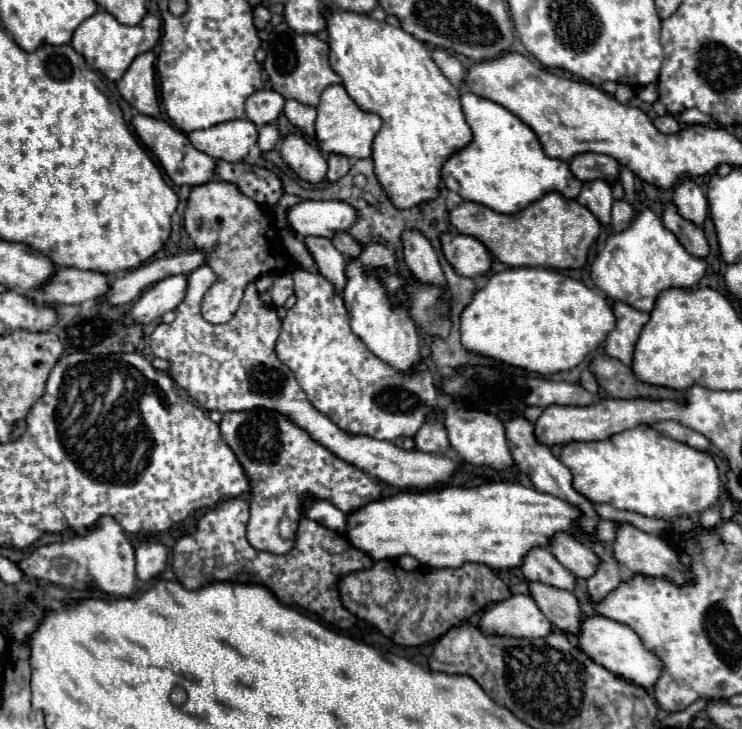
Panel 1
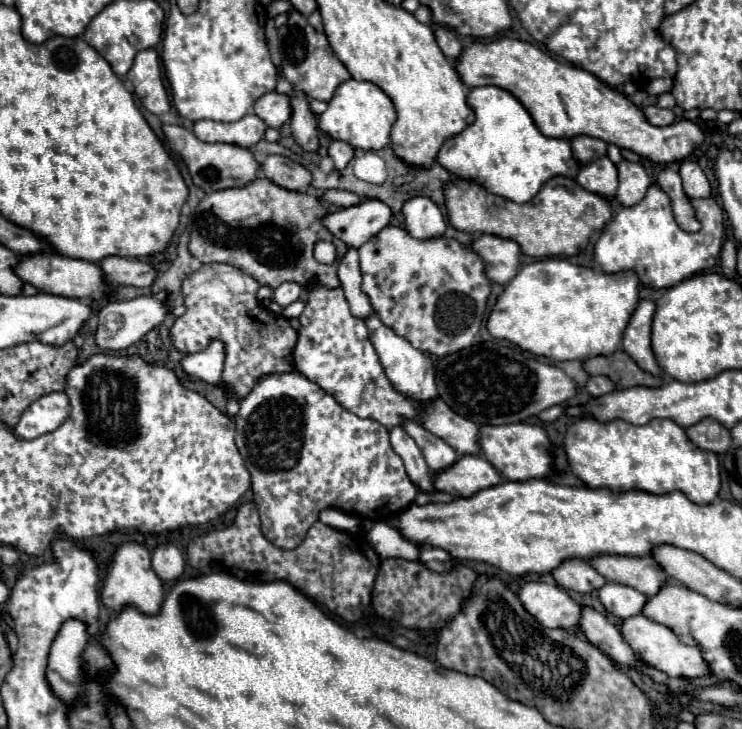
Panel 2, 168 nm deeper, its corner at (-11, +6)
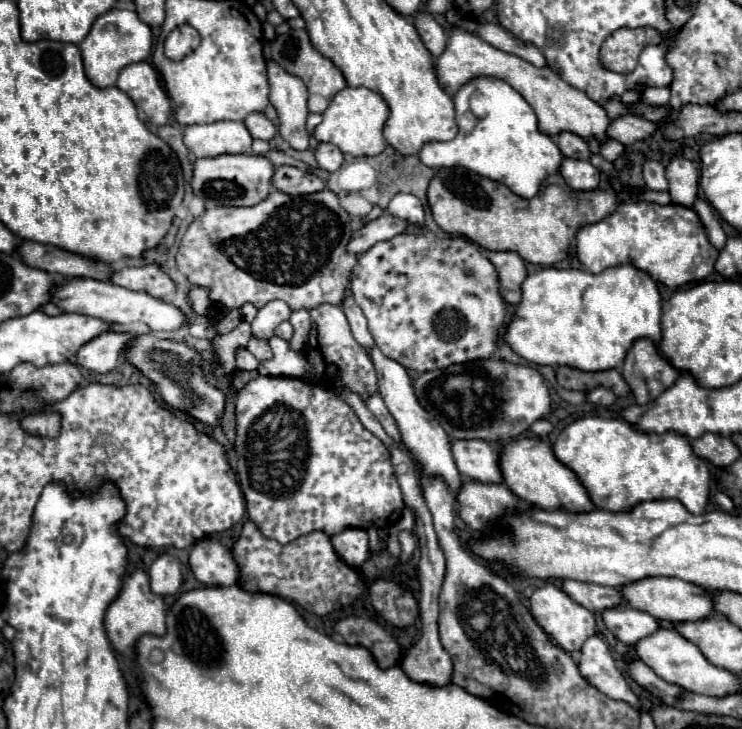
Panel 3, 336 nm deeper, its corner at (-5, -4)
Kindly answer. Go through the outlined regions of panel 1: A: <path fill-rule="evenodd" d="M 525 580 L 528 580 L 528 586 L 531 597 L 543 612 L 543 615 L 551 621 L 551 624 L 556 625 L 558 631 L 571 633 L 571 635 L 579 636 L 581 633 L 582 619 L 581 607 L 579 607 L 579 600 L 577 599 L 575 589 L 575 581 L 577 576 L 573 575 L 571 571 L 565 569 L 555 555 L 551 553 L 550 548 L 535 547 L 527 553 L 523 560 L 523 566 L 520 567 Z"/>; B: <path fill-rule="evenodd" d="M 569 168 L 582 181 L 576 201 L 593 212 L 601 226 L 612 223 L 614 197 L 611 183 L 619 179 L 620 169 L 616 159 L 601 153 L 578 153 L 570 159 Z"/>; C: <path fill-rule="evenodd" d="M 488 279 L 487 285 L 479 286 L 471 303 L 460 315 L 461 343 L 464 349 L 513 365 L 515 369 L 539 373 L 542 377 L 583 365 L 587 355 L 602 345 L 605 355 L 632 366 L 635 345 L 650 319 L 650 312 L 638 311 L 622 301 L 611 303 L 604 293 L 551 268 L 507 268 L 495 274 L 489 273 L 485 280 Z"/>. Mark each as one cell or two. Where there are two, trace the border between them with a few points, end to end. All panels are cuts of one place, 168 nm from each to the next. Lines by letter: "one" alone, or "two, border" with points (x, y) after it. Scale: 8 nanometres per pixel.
A: two, border (529, 582), (542, 582), (572, 592)
B: two, border (582, 182), (593, 178), (604, 178), (610, 183)
C: two, border (613, 303), (611, 308), (615, 317), (615, 325), (604, 338), (603, 344)

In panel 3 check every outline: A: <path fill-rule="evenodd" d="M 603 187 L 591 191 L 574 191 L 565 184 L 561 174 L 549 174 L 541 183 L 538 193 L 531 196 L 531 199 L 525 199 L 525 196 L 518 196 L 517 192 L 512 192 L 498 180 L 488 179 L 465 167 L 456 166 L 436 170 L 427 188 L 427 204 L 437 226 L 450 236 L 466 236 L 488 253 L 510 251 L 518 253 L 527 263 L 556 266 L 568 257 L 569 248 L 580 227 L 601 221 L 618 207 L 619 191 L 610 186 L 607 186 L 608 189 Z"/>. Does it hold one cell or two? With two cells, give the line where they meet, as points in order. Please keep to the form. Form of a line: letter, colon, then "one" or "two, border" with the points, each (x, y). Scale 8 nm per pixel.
A: one

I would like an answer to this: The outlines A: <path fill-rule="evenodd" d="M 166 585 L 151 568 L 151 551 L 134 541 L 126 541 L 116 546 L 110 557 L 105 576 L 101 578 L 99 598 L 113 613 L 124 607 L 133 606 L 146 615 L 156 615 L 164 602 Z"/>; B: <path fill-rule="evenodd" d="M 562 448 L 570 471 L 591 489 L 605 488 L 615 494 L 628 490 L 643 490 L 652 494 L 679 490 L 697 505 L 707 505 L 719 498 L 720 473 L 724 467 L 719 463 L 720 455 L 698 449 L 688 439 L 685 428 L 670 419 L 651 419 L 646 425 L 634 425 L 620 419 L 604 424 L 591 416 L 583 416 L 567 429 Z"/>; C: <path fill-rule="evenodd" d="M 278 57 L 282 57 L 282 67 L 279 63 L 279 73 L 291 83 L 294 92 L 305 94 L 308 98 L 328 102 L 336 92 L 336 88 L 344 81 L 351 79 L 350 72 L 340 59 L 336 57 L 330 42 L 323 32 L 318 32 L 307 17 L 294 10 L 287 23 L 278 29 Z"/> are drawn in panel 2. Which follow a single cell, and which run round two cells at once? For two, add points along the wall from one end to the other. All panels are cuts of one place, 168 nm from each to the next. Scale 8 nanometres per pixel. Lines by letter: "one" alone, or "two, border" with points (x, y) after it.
A: one
B: one
C: one

